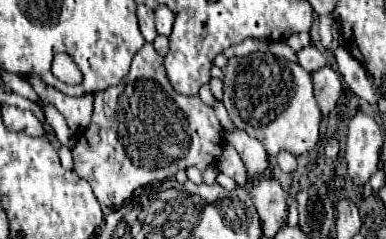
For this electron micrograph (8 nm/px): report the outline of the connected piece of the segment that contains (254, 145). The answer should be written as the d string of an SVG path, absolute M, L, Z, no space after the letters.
M234 128L230 134L226 134L226 142L232 144L236 148L236 152L240 154L250 182L254 182L258 176L262 176L268 170L268 166L270 166L268 154L258 140L250 138L250 136L246 136L246 132Z

